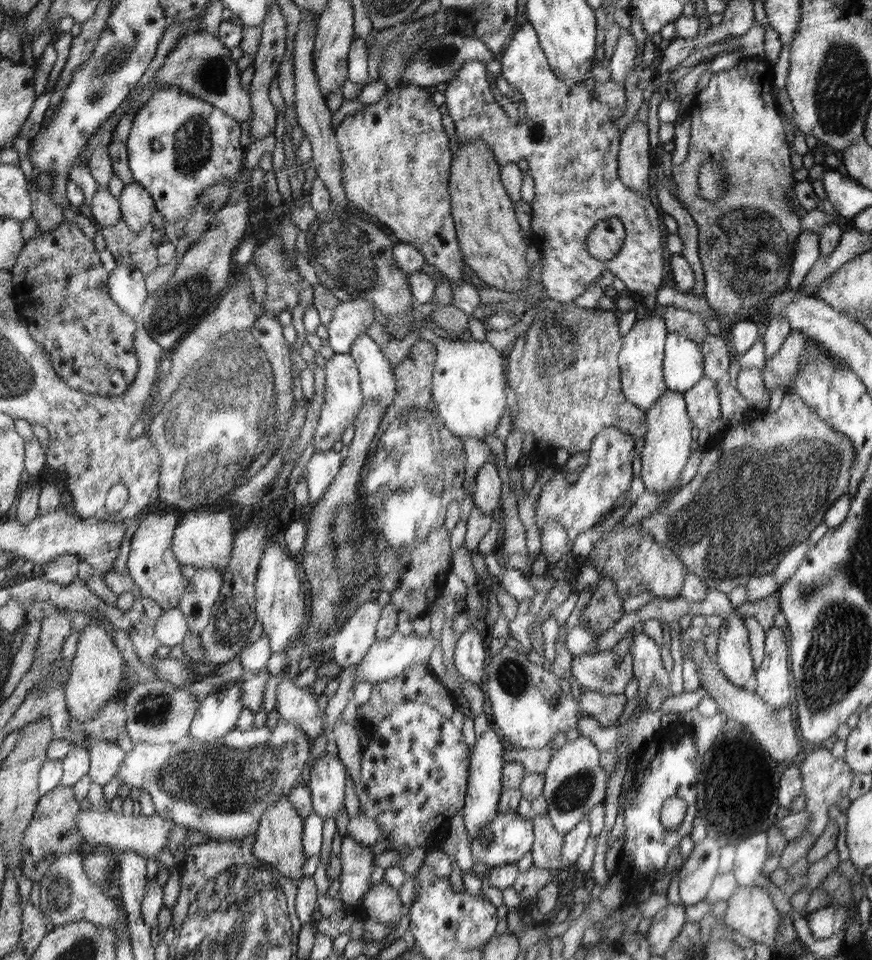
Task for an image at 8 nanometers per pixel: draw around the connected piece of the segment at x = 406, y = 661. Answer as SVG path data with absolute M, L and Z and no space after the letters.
M397 630L394 631L392 637L382 639L382 641L377 639L374 644L372 644L372 647L368 648L368 654L364 655L364 659L362 659L360 663L356 663L356 680L354 680L354 683L351 685L348 703L341 713L342 720L355 727L355 717L358 704L354 699L353 693L357 684L369 682L374 686L377 683L389 679L403 677L403 673L408 669L416 668L418 666L428 667L430 653L432 653L437 640L440 641L440 636L433 635L431 631L427 636L421 637L414 632L405 636Z

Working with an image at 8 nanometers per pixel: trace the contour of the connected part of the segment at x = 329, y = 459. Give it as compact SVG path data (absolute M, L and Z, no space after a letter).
M332 449L314 453L306 468L306 483L308 483L309 502L313 505L322 498L328 485L338 475L343 466L343 459Z

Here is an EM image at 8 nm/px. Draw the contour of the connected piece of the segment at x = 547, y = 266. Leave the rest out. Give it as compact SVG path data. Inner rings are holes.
M527 21L518 28L504 56L500 58L501 75L512 87L521 92L522 100L526 104L526 114L519 115L516 122L508 118L508 114L500 104L494 102L484 63L478 60L466 62L458 69L456 78L448 82L443 105L447 106L450 120L454 121L458 147L482 139L494 151L496 163L500 164L500 168L506 163L528 161L536 188L536 196L531 204L530 228L541 255L539 266L542 270L542 290L538 290L531 296L532 298L542 298L542 300L551 298L552 301L559 303L572 303L577 296L584 294L586 286L594 284L600 278L604 270L612 270L614 276L620 278L628 290L641 296L642 304L648 310L657 310L656 294L662 289L664 276L668 274L668 258L671 258L666 244L669 230L664 224L660 224L660 212L656 204L650 202L650 198L645 194L636 194L634 189L628 187L618 177L617 156L619 147L622 146L620 136L623 136L624 130L618 130L616 124L610 120L609 106L594 100L586 88L586 83L566 83L554 75L538 39L535 28ZM610 216L622 221L625 226L625 239L614 258L601 261L588 253L586 238L598 222Z

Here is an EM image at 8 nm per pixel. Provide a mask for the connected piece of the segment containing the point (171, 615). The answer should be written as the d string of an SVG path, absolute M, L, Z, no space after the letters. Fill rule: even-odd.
M178 607L163 609L162 615L156 621L154 636L160 640L164 646L178 646L186 638L189 626L182 611Z

